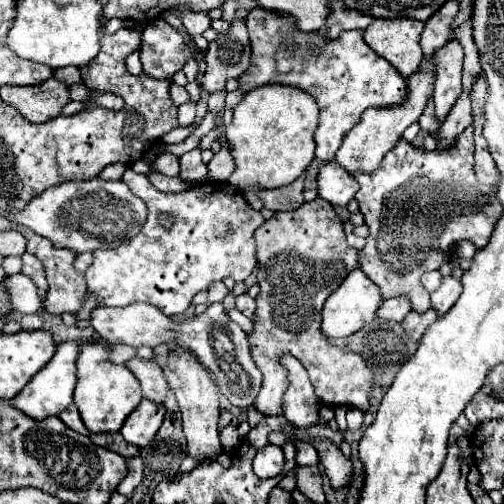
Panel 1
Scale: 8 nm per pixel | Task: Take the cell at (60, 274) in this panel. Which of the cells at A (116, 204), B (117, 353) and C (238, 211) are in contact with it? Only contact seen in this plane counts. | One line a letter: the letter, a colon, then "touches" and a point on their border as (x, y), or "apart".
A: touches (54, 245)
B: apart
C: touches (85, 283)

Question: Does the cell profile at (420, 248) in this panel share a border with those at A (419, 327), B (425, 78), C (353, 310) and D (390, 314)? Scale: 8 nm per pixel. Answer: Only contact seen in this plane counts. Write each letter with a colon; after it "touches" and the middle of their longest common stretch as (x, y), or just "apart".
A: touches (421, 312)
B: touches (380, 161)
C: touches (371, 280)
D: touches (401, 295)

